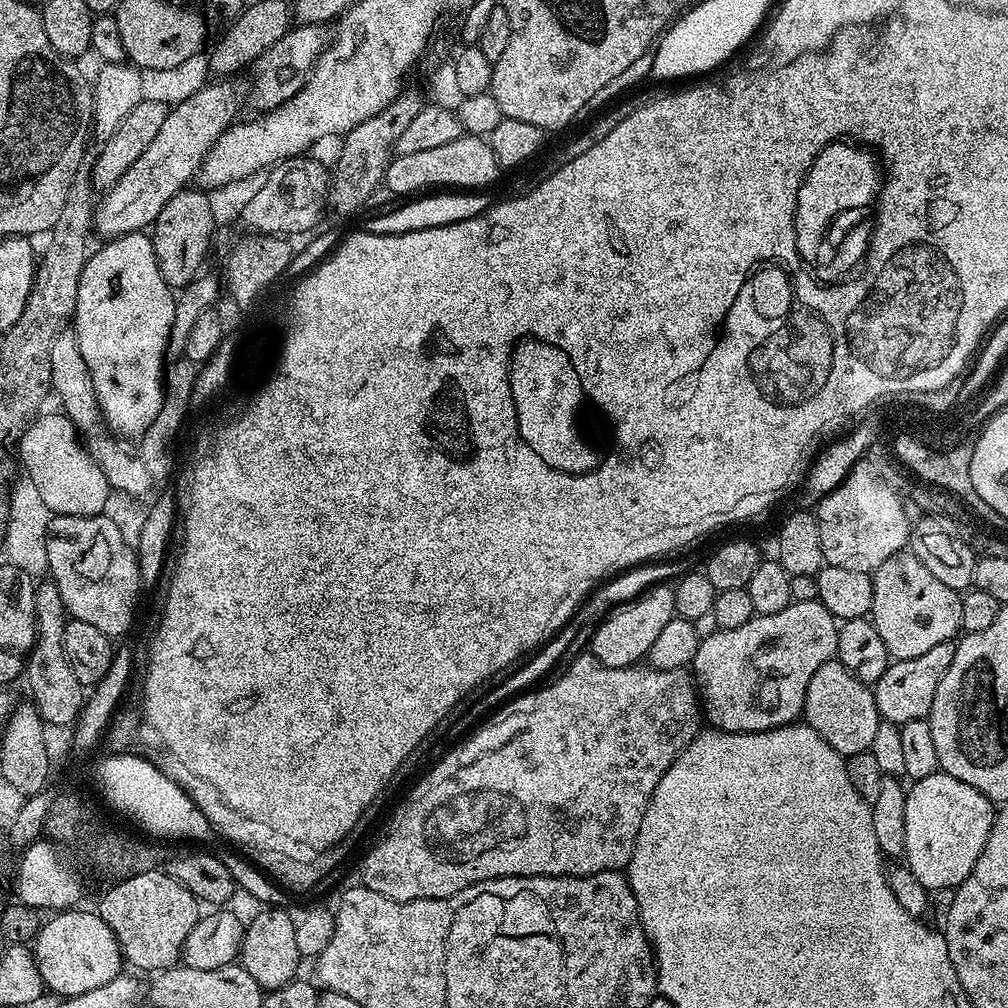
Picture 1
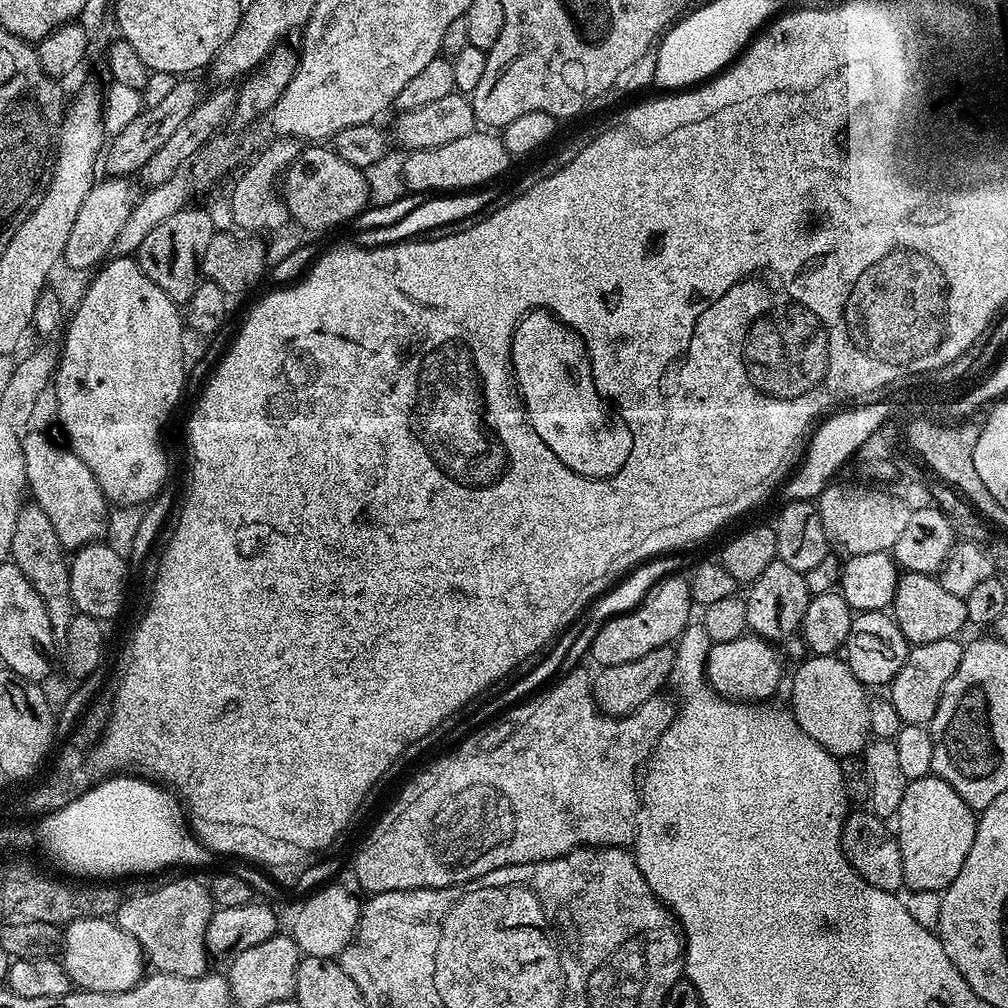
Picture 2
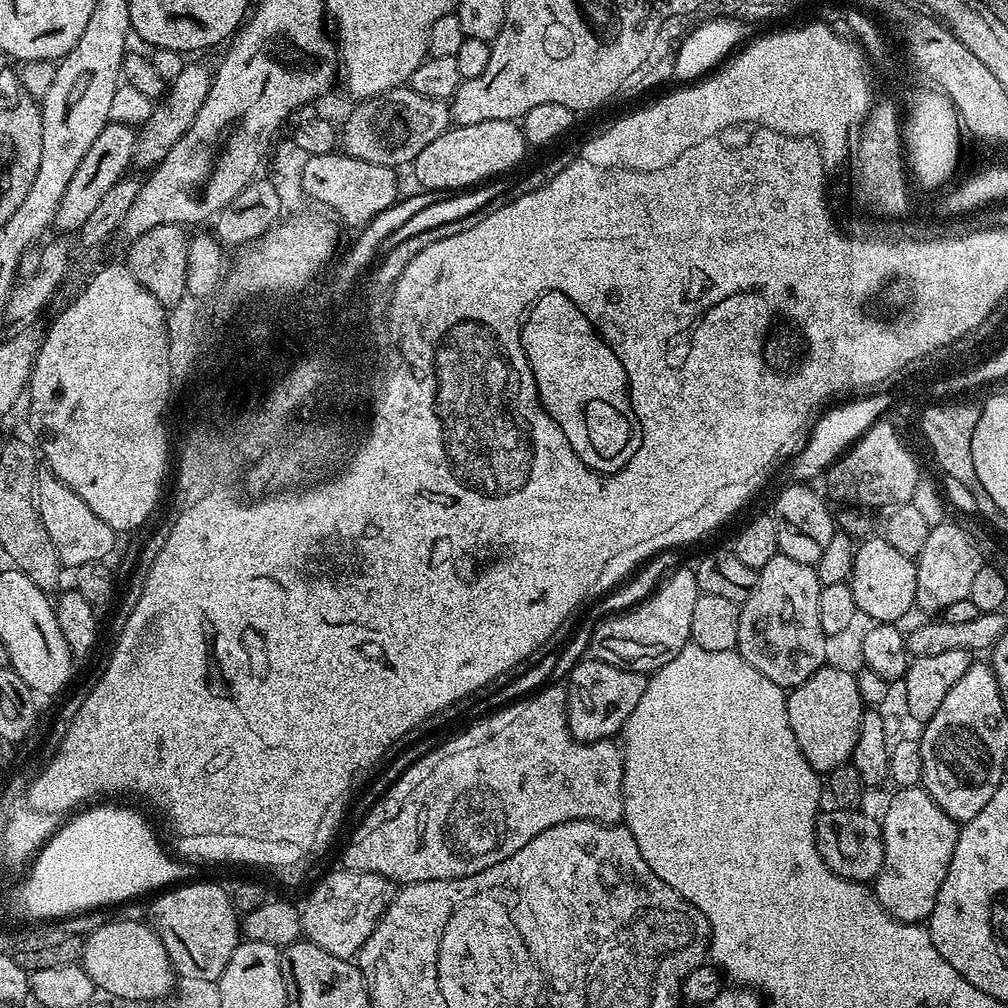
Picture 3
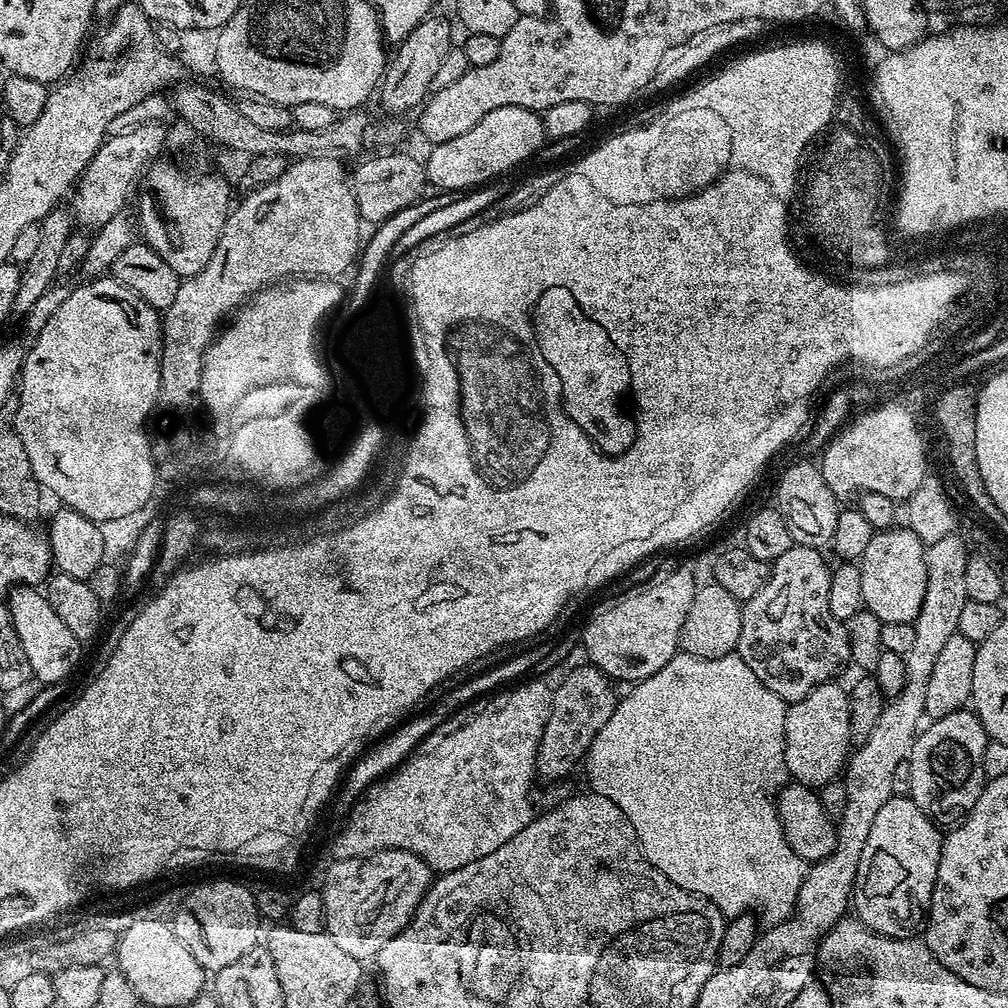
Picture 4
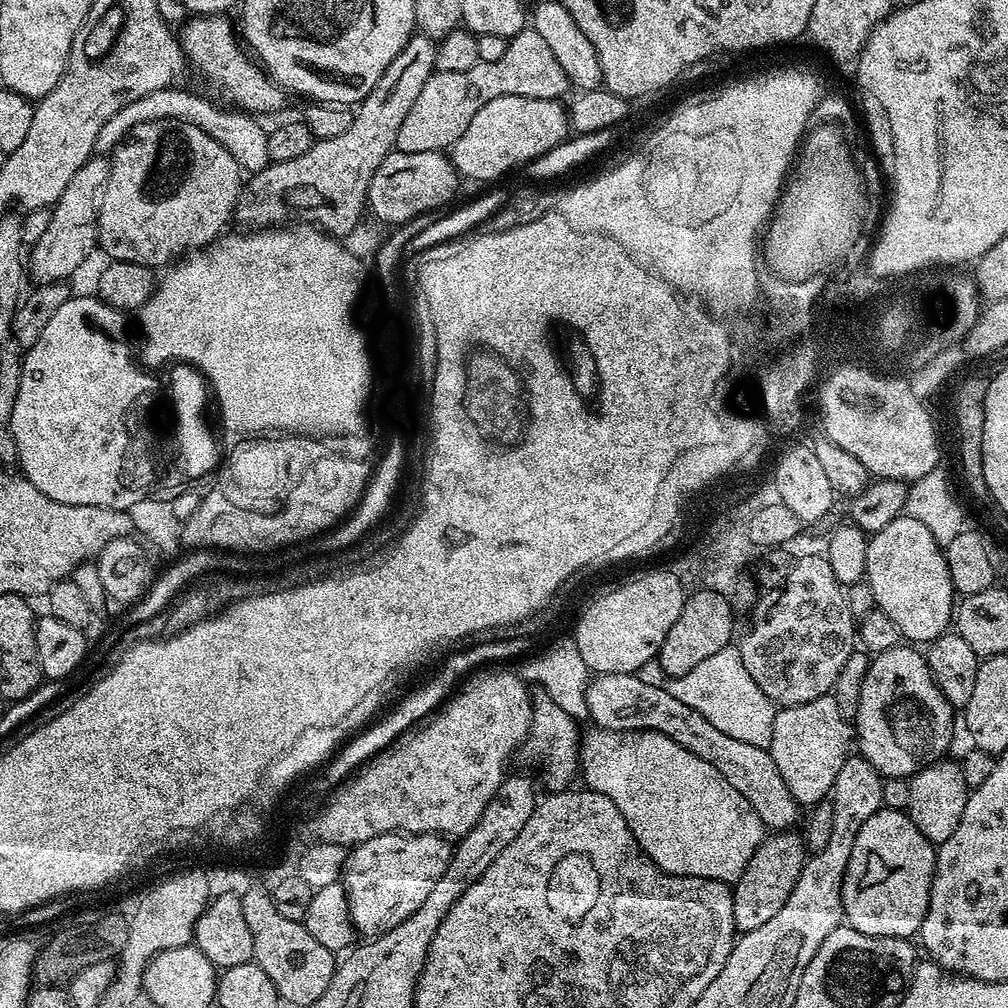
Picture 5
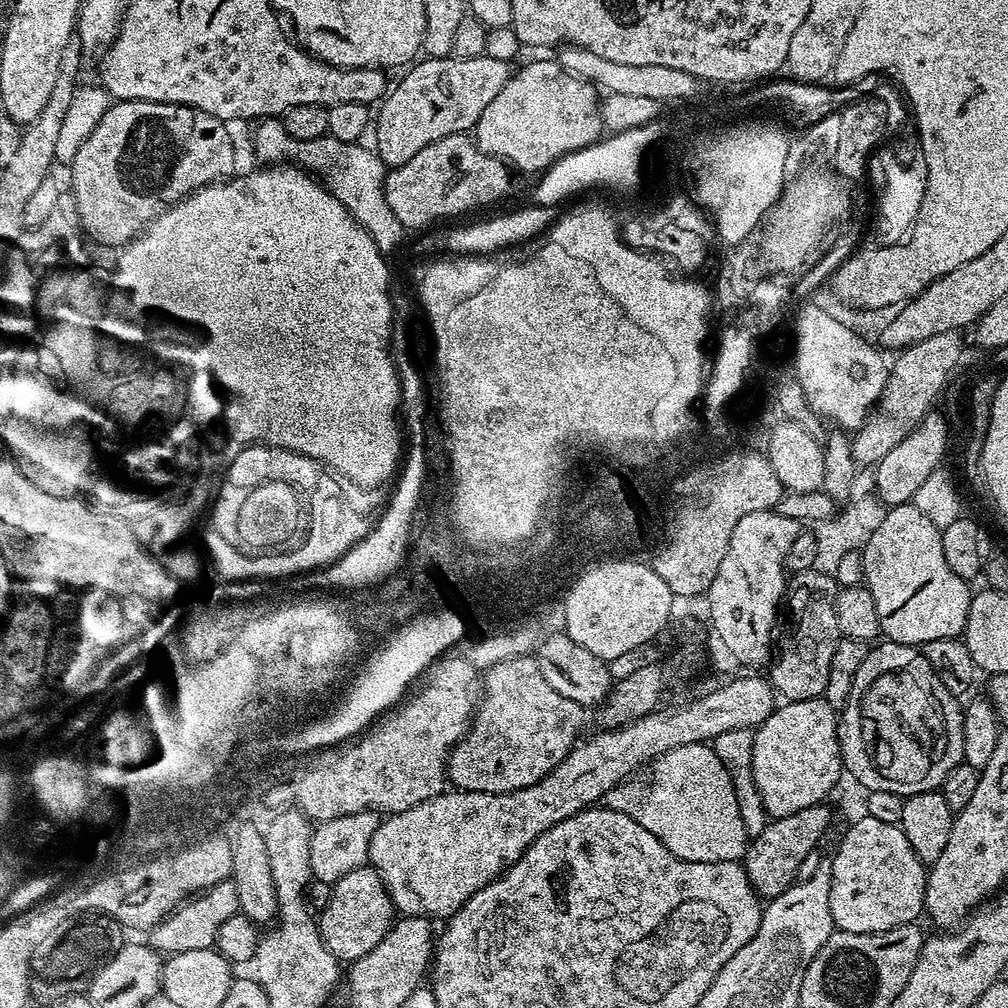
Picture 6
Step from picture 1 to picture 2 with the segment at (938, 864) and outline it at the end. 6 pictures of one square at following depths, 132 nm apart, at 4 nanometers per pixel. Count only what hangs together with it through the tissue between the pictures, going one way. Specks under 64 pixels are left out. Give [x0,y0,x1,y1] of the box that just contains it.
[894,774,977,893]

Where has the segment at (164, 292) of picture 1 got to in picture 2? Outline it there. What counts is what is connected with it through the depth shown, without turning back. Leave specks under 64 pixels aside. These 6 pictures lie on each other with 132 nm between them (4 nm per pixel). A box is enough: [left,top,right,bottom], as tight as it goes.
[54,256,186,506]

